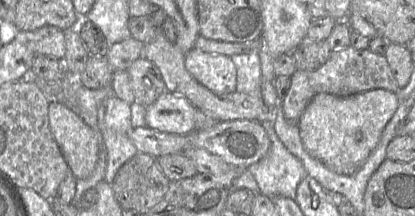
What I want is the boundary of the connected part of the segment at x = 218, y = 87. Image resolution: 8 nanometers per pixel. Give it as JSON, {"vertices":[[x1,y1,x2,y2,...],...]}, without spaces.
{"vertices":[[193,48,185,54,185,68,200,84,216,94,236,91,236,67,230,56]]}

